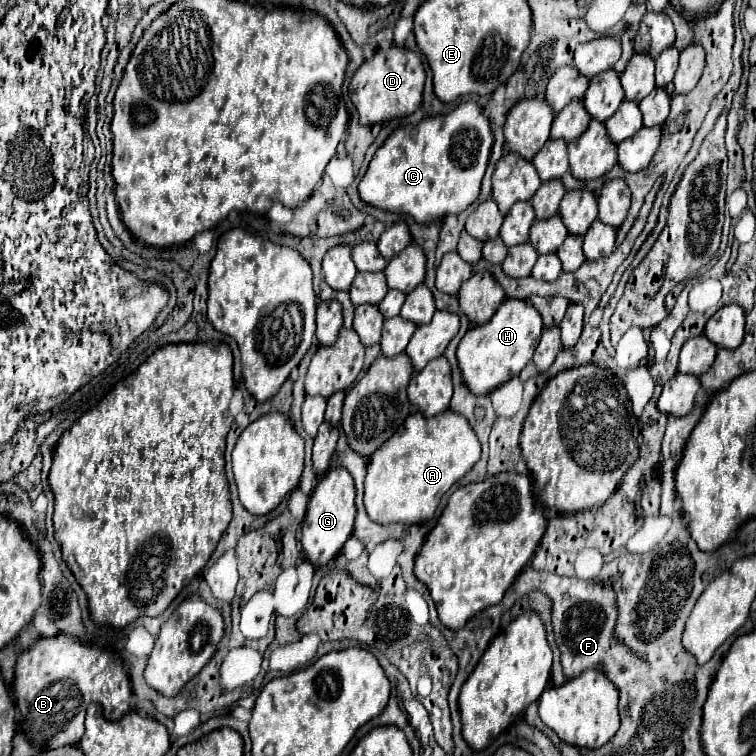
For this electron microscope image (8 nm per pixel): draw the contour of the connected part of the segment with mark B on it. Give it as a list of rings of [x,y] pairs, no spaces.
[[[52,636],[52,638],[40,638],[30,650],[26,650],[18,662],[16,662],[16,680],[14,680],[14,698],[16,706],[20,710],[20,728],[26,734],[26,738],[32,742],[32,746],[40,750],[48,748],[60,748],[68,744],[78,744],[84,734],[84,716],[86,708],[92,702],[102,704],[104,716],[108,720],[120,720],[130,710],[130,676],[124,668],[124,662],[120,656],[96,648],[90,644],[84,644],[72,636]]]

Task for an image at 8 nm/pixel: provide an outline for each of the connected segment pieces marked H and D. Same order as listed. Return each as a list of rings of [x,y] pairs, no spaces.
[[[508,298],[490,322],[474,326],[458,344],[458,364],[464,376],[466,386],[474,394],[488,394],[506,380],[520,374],[520,370],[532,360],[532,354],[542,336],[542,318],[540,312],[528,300]]]
[[[390,46],[386,50],[376,50],[372,60],[366,60],[350,82],[350,100],[358,108],[362,124],[376,124],[398,116],[412,114],[422,102],[424,90],[424,66],[416,52],[404,46]]]

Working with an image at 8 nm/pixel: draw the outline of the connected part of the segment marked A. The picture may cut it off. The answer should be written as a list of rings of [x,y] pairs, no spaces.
[[[452,410],[426,418],[414,412],[404,428],[372,454],[364,482],[364,506],[378,524],[418,524],[434,516],[442,496],[480,460],[480,442],[468,420]]]

